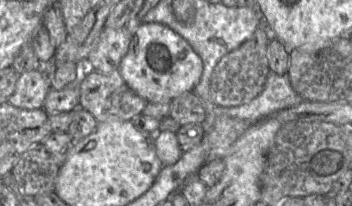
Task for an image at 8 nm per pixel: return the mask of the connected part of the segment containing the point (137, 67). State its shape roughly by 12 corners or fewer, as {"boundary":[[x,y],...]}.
{"boundary":[[143,23],[118,70],[147,103],[198,85],[203,61],[160,23]]}

